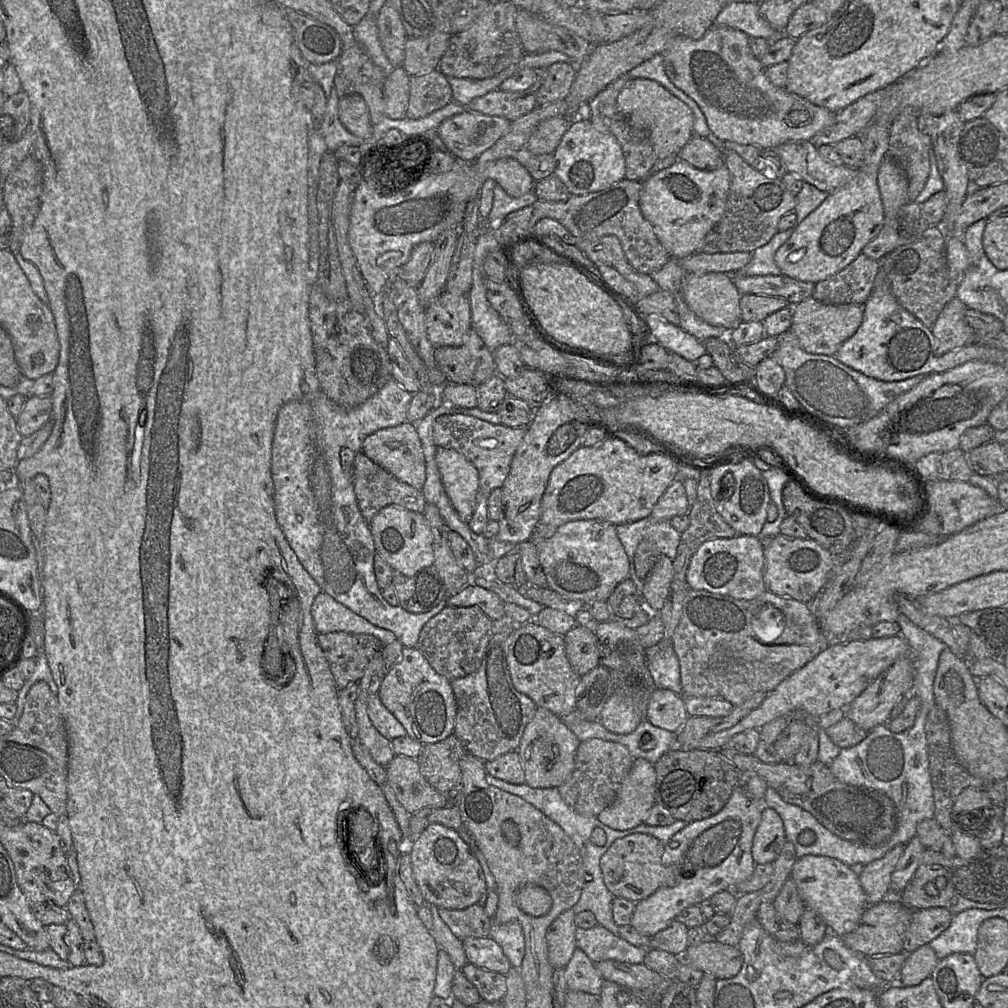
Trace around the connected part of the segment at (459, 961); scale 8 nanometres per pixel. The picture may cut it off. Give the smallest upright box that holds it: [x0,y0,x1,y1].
[427,904,468,970]

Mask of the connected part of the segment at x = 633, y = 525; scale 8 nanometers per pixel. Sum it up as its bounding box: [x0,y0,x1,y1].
[616,516,681,593]

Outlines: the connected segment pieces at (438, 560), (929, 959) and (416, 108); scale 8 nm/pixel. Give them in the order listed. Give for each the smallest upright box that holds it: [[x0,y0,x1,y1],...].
[[424,503,468,598],[898,944,939,987],[406,69,451,118]]

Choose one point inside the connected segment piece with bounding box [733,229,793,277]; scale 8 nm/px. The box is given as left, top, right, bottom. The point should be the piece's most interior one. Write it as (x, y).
(762, 262)

